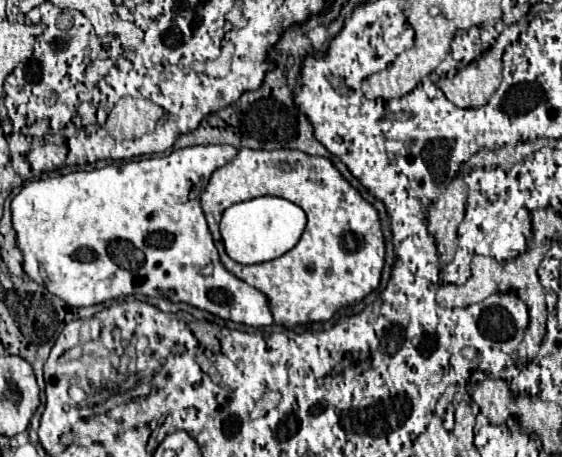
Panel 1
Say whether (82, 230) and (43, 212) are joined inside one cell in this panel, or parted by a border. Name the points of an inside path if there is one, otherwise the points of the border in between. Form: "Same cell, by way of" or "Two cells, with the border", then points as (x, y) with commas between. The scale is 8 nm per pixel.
Same cell, by way of (60, 221)

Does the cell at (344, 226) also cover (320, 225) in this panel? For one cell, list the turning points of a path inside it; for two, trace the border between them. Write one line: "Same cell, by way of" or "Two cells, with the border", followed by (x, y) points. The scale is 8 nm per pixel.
Same cell, by way of (332, 225)

